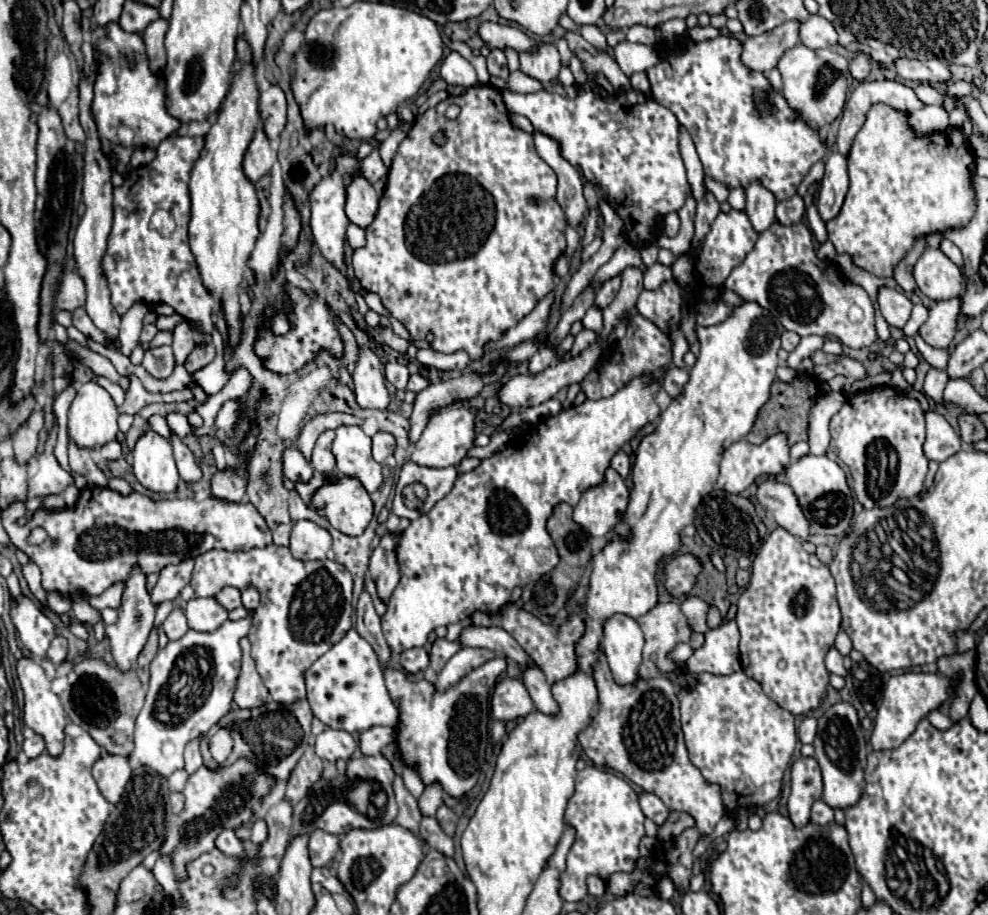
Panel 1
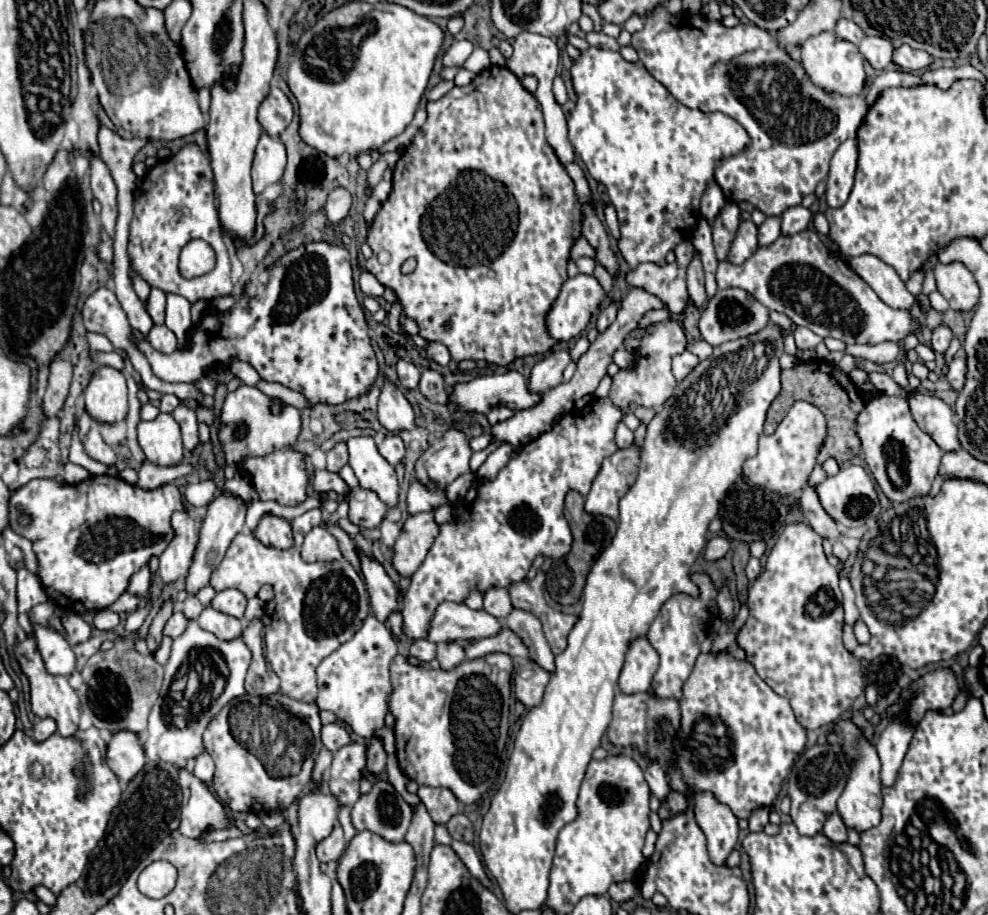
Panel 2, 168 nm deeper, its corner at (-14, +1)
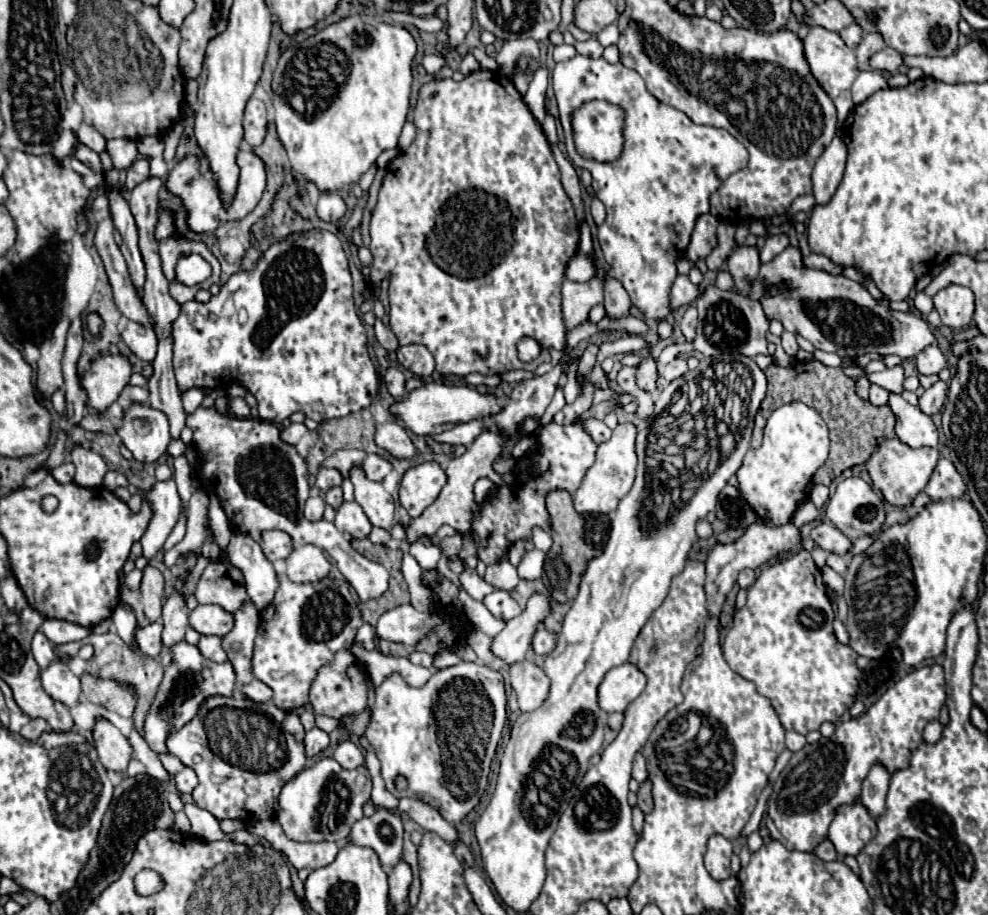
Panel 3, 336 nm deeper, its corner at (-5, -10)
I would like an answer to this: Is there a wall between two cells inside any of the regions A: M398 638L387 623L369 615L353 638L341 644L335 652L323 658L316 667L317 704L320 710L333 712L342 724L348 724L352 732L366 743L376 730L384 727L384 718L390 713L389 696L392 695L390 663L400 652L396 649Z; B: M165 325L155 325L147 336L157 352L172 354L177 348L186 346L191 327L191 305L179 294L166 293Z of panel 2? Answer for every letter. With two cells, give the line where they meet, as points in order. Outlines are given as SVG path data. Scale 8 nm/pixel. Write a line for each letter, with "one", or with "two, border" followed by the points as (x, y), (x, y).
A: one
B: two, border (164, 325), (176, 336), (176, 341), (180, 346)

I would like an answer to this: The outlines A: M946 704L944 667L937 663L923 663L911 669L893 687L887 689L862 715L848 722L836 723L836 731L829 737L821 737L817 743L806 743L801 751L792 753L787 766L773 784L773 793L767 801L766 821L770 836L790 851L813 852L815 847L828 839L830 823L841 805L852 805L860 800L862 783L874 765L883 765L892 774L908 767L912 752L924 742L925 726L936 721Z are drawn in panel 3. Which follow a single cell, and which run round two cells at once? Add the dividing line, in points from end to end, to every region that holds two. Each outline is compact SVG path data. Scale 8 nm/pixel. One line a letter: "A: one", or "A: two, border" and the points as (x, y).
A: one

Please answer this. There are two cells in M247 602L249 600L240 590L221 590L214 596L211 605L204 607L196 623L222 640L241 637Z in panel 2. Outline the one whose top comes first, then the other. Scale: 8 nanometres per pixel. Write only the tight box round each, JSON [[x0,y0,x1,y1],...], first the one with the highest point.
[[211,589,246,619],[196,605,244,640]]

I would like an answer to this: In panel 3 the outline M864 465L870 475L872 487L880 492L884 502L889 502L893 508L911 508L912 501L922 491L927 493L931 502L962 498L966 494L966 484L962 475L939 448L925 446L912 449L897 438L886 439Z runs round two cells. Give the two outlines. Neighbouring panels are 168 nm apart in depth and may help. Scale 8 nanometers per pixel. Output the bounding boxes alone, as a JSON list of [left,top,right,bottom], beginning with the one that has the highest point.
[[864,438,941,509],[924,454,966,502]]

